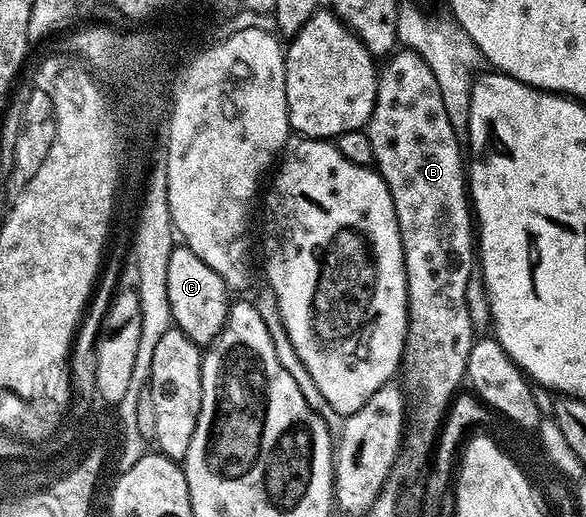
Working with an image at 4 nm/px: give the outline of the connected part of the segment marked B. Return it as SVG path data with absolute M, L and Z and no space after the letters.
M397 50L380 65L377 74L377 93L375 106L367 125L373 151L373 164L377 172L387 182L387 190L391 190L391 202L395 202L395 216L399 222L399 234L403 242L403 258L405 259L405 273L407 274L407 302L409 303L409 329L405 335L405 354L403 357L403 376L409 379L408 387L417 395L417 401L412 401L411 413L407 418L407 431L403 437L403 460L409 464L417 464L428 457L435 448L435 437L444 421L445 413L454 396L458 395L457 388L466 379L467 358L471 354L471 346L475 333L471 326L471 314L465 305L467 298L467 282L475 275L475 217L471 211L471 201L467 191L467 164L463 159L463 144L459 141L459 134L453 128L451 118L447 118L447 109L443 106L443 94L439 94L439 82L435 82L435 74L431 74L431 66L423 62L418 52Z

